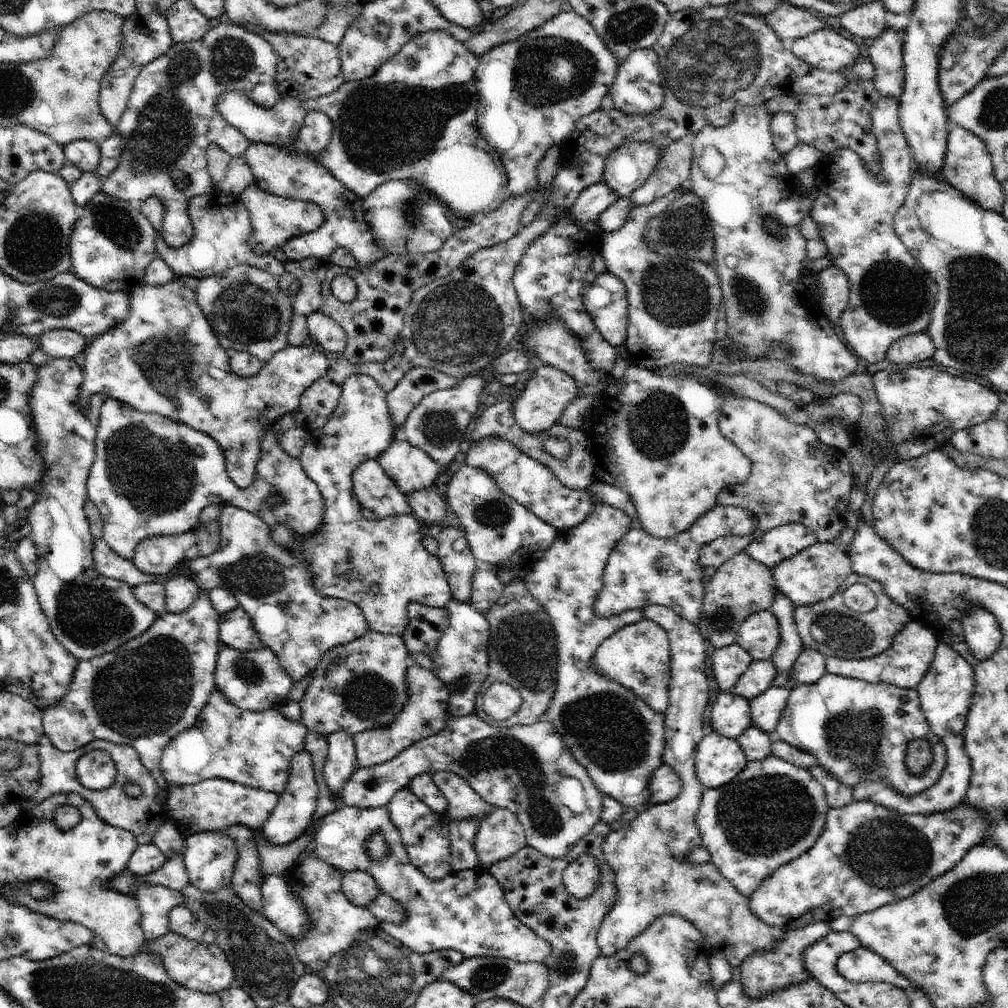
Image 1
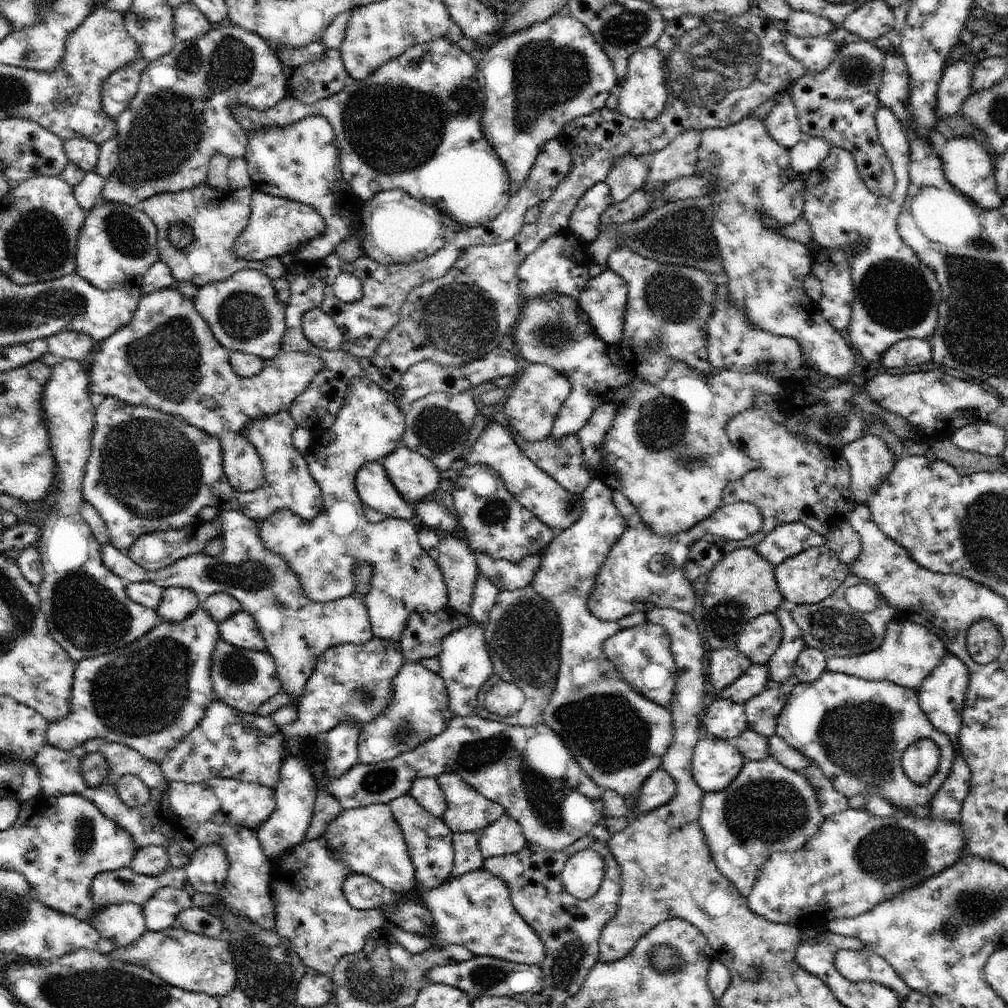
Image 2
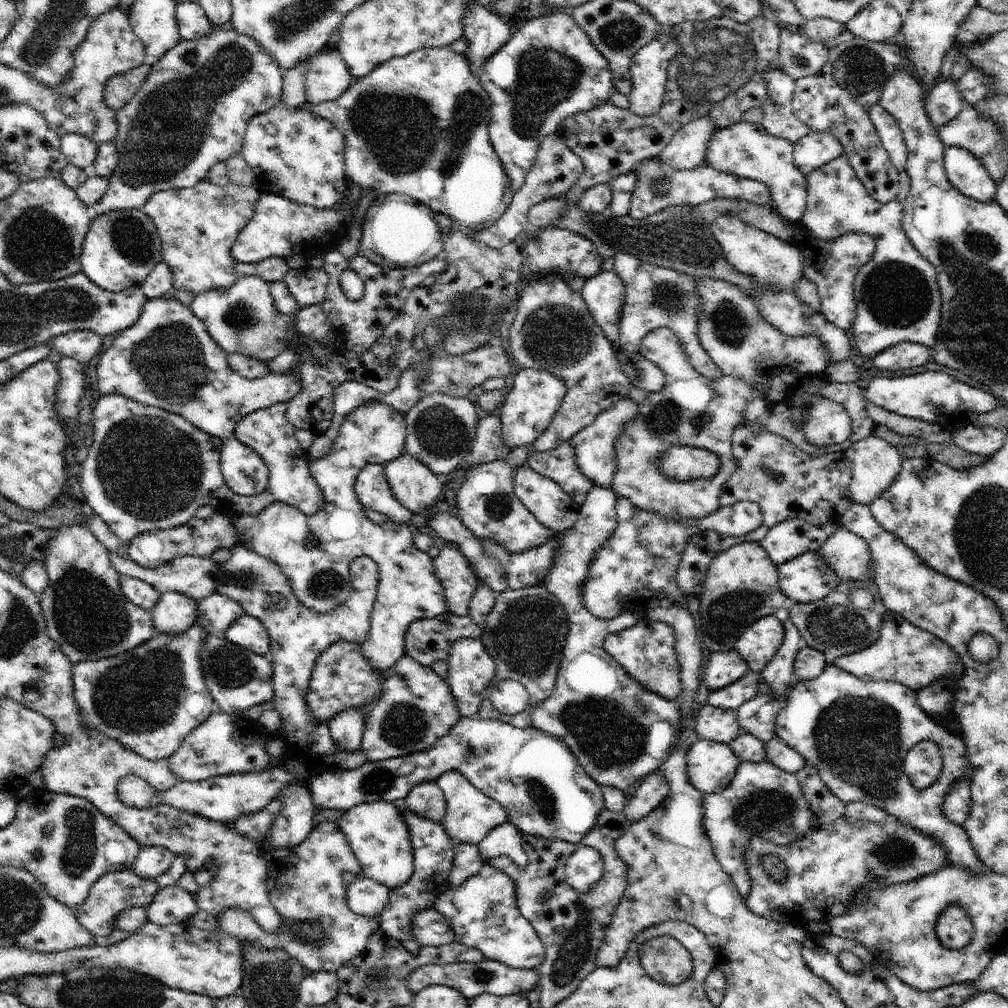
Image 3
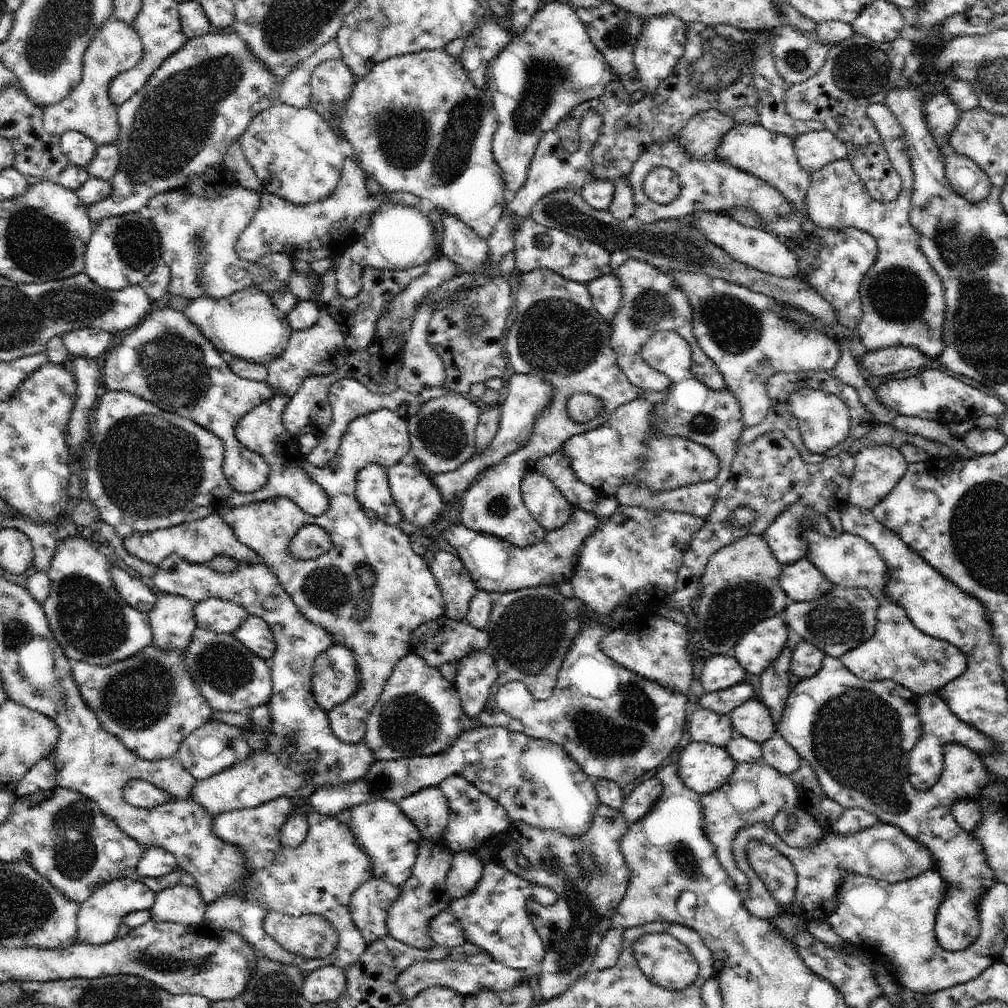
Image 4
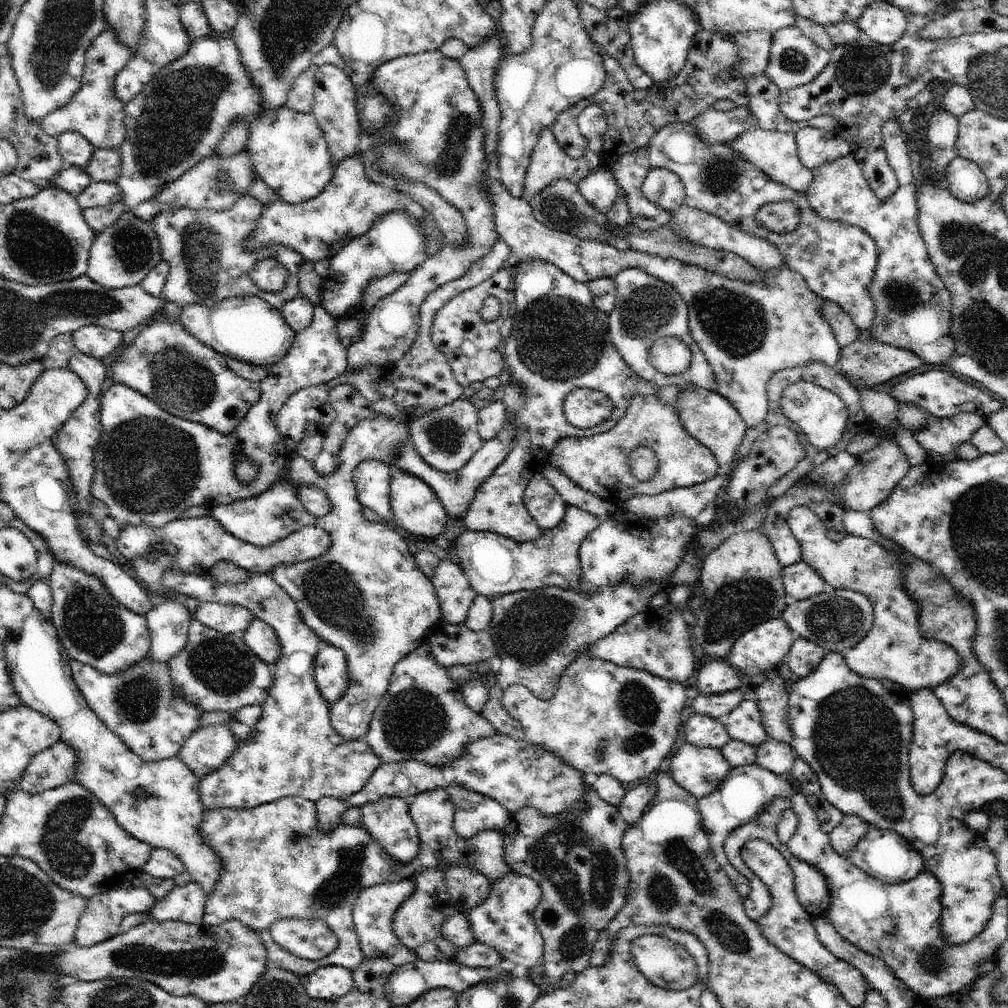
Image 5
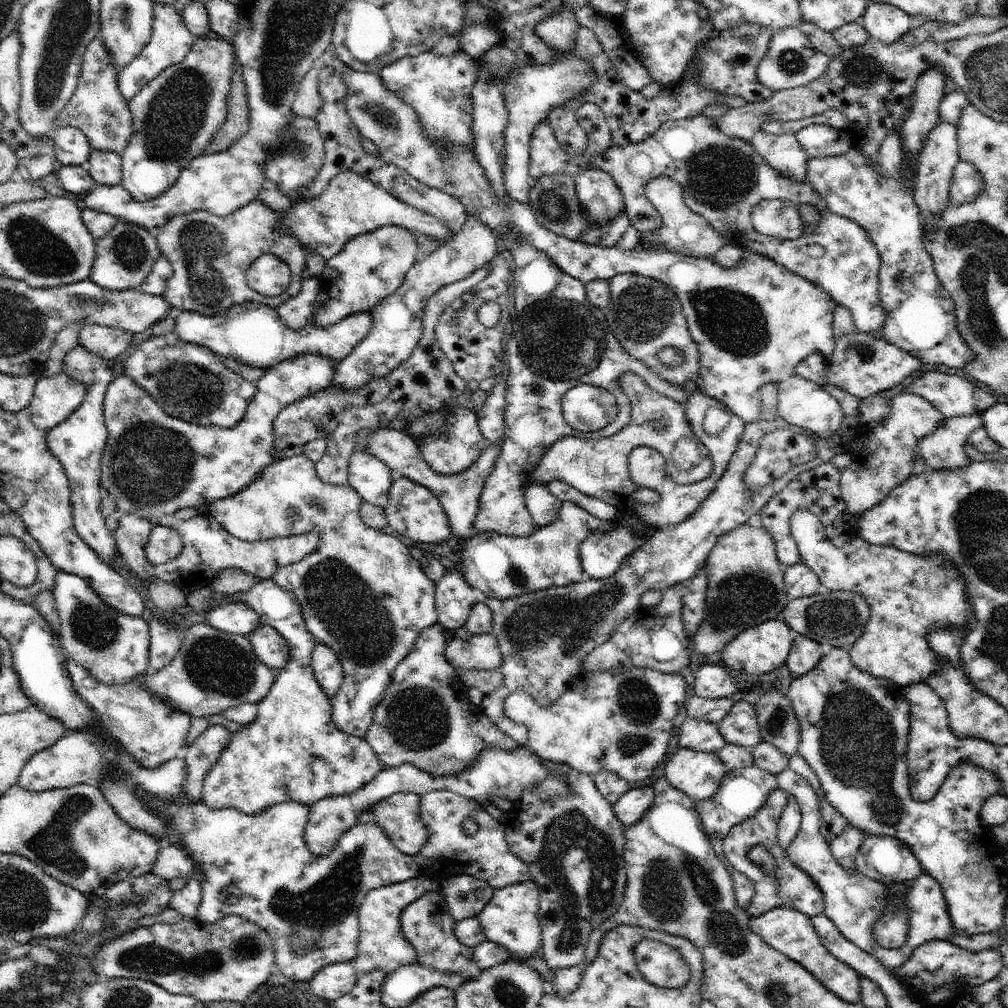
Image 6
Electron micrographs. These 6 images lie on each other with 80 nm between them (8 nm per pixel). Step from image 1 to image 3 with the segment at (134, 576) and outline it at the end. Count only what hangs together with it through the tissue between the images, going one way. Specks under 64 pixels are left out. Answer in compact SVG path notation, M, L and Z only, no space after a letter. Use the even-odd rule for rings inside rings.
M238 534L237 541L239 544L231 550L231 559L224 564L186 555L175 556L162 566L147 569L132 560L120 558L116 553L110 553L109 557L120 575L139 578L162 594L176 591L198 602L210 595L224 595L242 606L246 614L264 623L271 644L269 658L274 696L270 702L282 721L278 736L284 741L285 751L280 757L271 758L263 771L218 775L200 782L180 781L167 791L157 791L142 778L128 775L119 782L117 793L129 807L150 809L168 805L225 823L243 814L262 811L281 791L297 783L310 788L311 780L317 774L353 771L366 764L367 758L361 748L352 752L339 749L330 734L329 723L320 723L321 720L309 711L306 693L320 654L335 642L348 641L359 645L368 636L379 581L376 562L368 556L354 558L349 568L351 597L346 602L338 602L330 613L319 615L296 598L288 579L275 562L251 551L239 540Z

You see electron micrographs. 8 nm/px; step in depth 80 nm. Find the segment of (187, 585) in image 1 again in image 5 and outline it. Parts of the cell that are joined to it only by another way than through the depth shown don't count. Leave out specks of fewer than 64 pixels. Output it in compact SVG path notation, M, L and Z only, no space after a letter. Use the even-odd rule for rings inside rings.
M161 599L145 615L151 634L149 656L154 663L168 663L186 646L193 617L176 599Z

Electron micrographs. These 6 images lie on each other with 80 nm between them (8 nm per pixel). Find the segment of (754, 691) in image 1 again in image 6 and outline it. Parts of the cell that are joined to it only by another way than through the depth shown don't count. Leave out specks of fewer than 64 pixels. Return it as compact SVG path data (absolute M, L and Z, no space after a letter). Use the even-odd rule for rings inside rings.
M690 696L685 702L685 716L688 719L698 719L718 725L732 708L736 698L705 699Z

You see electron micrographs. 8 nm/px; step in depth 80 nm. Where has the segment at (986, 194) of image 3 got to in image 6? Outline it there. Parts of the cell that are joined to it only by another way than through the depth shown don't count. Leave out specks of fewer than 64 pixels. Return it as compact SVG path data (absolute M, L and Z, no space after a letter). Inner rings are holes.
M958 161L949 188L951 201L958 205L971 203L982 189L983 178L976 166L966 161Z

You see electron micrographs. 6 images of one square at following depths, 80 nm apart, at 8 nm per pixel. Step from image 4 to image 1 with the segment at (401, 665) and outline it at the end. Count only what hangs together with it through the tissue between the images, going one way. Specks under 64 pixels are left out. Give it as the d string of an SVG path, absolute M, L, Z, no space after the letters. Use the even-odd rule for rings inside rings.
M417 664L408 667L405 674L405 689L408 693L407 701L401 713L391 723L359 732L353 736L358 767L371 767L388 762L405 748L440 732L445 727L451 692L434 671Z

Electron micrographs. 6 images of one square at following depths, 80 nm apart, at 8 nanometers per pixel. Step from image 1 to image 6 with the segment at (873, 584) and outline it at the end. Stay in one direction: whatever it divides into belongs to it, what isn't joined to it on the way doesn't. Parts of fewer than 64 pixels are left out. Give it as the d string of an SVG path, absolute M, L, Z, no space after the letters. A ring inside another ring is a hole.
M820 591L809 597L791 599L777 618L788 624L799 635L830 648L844 647L849 650L868 624L870 607L864 597L854 591Z

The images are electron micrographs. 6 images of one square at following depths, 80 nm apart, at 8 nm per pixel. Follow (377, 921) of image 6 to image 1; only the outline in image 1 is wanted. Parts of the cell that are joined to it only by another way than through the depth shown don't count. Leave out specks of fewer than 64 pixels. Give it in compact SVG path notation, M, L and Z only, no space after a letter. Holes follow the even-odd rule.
M362 871L347 872L341 880L344 896L359 907L367 907L382 892L378 883L368 873Z

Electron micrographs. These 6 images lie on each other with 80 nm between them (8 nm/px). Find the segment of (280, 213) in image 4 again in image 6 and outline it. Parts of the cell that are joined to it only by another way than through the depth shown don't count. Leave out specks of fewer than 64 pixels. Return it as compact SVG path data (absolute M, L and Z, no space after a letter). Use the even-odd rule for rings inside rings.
M351 170L337 174L319 197L295 202L283 217L282 226L303 248L307 246L307 252L318 253L326 260L336 256L352 238L388 224L404 227L414 234L422 233L438 242L446 243L451 238L448 227L437 216L402 202L386 189L376 186L369 177Z

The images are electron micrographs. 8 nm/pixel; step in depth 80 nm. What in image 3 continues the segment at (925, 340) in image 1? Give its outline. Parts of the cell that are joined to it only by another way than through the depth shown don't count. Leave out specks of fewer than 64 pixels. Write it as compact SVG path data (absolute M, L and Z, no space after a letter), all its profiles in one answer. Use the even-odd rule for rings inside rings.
M902 341L879 352L872 362L878 370L904 370L904 368L918 368L932 360L932 350L921 344Z

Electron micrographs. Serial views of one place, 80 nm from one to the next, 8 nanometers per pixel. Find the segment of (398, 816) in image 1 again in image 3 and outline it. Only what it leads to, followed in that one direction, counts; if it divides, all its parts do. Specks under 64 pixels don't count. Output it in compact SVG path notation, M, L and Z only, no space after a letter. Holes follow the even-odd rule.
M404 801L395 802L395 804L405 816L411 834L415 856L413 858L414 870L402 886L391 890L389 901L383 912L379 914L379 927L384 930L386 935L397 938L399 941L414 941L417 938L413 933L415 916L420 911L432 909L435 900L448 889L447 878L453 865L455 850L443 825L406 810Z

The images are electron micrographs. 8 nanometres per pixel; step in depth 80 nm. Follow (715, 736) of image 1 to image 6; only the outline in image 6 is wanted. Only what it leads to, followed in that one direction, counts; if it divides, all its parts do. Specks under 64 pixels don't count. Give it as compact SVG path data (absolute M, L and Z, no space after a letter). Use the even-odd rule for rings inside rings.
M680 749L666 759L663 765L663 777L676 789L690 798L703 801L710 798L720 788L727 773L723 760L716 753L705 753L692 749Z

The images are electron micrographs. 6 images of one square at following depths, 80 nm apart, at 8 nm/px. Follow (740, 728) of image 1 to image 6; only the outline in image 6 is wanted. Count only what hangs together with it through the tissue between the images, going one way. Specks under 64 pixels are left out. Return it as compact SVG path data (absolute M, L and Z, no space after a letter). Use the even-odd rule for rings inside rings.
M688 719L676 729L676 748L715 753L727 745L717 724Z

